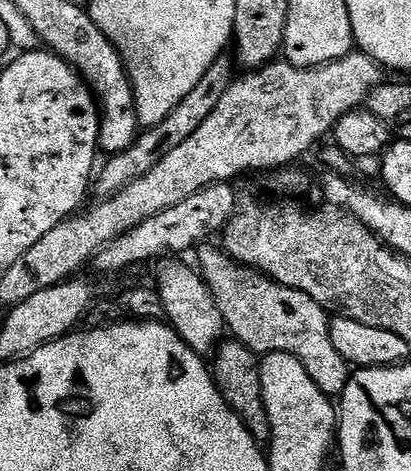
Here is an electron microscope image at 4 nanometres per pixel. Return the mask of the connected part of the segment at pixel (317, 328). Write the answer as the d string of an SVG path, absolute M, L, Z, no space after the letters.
M203 245L198 248L198 270L208 289L216 299L217 308L226 323L226 330L262 357L269 353L289 353L305 365L313 385L328 397L342 396L349 378L349 364L333 346L329 337L331 319L327 308L322 307L304 291L286 287L268 279L266 275L235 262L218 246Z

